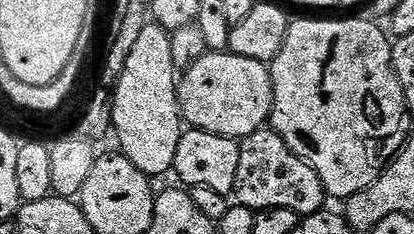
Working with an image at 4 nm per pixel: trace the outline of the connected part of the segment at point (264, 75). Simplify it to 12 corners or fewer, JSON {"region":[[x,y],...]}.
{"region":[[229,50],[181,72],[193,130],[247,139],[274,104],[270,68]]}

